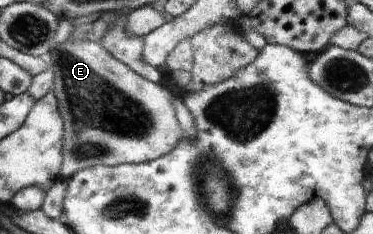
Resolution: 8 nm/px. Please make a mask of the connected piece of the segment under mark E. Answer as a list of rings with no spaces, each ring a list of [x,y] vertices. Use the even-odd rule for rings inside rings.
[[[68,39],[55,46],[47,59],[54,73],[52,91],[64,120],[63,177],[69,179],[81,168],[91,166],[148,162],[171,152],[184,138],[171,92],[117,61],[99,41]]]

